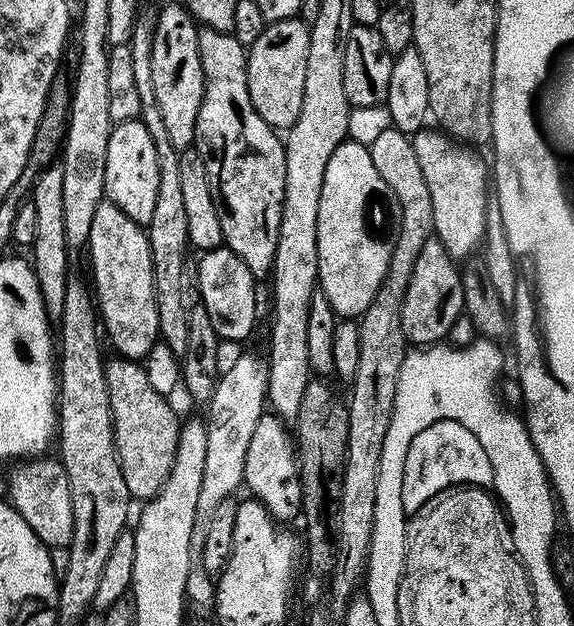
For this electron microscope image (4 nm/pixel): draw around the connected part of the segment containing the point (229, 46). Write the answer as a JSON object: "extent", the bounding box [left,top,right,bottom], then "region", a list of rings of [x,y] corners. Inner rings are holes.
{"extent":[193,27,285,278],"region":[[[202,27],[197,34],[199,58],[205,75],[205,93],[199,106],[199,118],[195,122],[193,143],[195,152],[205,163],[205,176],[213,206],[219,218],[221,239],[227,247],[251,270],[254,278],[268,277],[273,271],[273,259],[277,249],[280,223],[265,224],[269,211],[280,209],[285,201],[285,145],[282,137],[265,121],[247,90],[246,45],[228,32],[216,32]]]}

